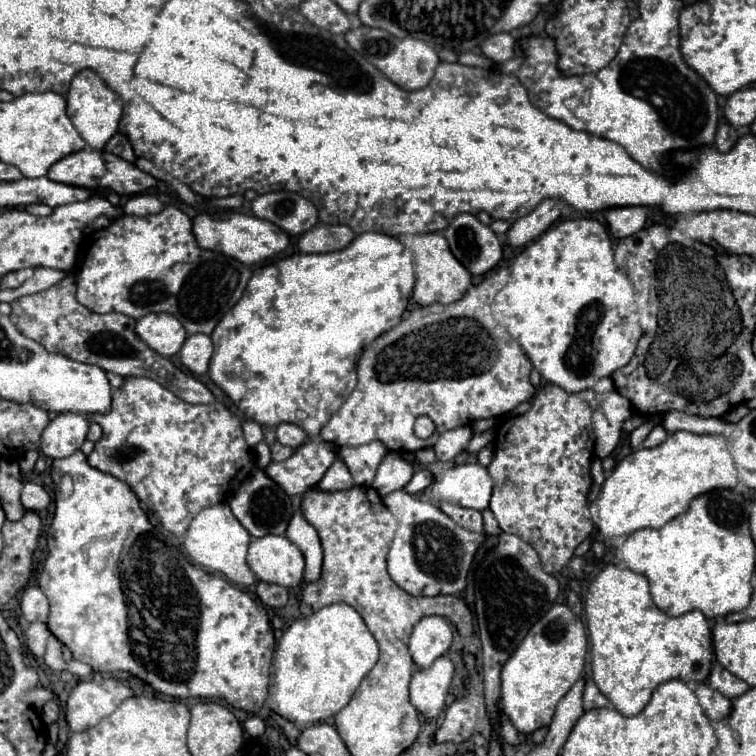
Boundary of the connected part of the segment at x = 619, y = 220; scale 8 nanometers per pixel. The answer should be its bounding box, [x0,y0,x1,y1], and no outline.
[605,206,647,240]

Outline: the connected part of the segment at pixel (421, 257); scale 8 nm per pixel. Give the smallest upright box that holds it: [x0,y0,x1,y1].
[401,234,471,306]

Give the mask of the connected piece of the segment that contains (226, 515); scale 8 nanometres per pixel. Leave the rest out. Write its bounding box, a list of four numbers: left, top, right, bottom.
[185,502,255,586]

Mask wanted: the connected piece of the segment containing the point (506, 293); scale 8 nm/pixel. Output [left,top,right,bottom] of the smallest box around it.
[493,216,643,392]

